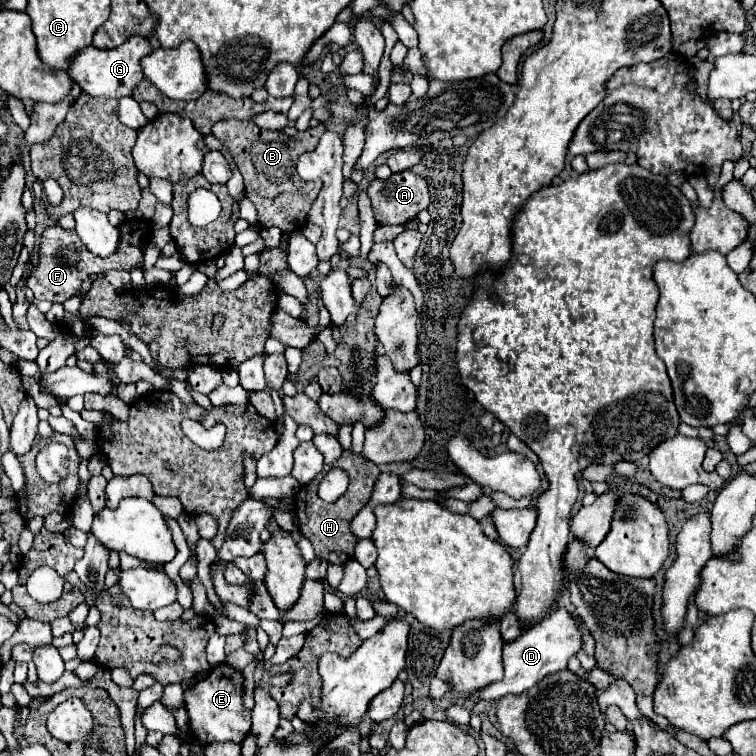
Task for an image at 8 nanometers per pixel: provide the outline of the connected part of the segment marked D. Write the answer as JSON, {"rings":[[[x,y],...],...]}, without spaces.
{"rings":[[[560,607],[552,611],[544,623],[538,623],[536,627],[522,633],[518,639],[504,645],[504,679],[500,683],[494,683],[492,687],[486,687],[484,691],[478,691],[472,695],[472,699],[500,699],[508,693],[522,693],[534,687],[544,675],[554,671],[564,671],[570,657],[576,657],[582,649],[582,631],[578,625],[576,615],[572,615],[566,607]]]}

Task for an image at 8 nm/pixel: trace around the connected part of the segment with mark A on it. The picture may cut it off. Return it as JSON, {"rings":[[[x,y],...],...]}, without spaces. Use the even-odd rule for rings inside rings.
{"rings":[[[412,171],[392,173],[386,181],[372,181],[368,197],[378,225],[404,225],[430,203],[426,179]]]}

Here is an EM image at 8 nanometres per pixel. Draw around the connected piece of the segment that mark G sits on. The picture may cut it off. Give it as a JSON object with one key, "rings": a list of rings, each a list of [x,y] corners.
{"rings":[[[130,37],[116,49],[98,49],[98,47],[84,47],[76,53],[70,61],[70,75],[76,83],[92,97],[108,97],[108,99],[122,99],[132,95],[138,83],[144,79],[140,71],[140,59],[150,53],[152,47],[144,37]]]}

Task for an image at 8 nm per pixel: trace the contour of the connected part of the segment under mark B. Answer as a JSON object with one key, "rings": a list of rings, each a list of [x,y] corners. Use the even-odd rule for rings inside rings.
{"rings":[[[226,119],[212,127],[212,135],[226,145],[238,171],[242,173],[246,197],[254,203],[258,211],[258,223],[264,229],[278,227],[284,233],[294,233],[306,225],[308,211],[314,199],[318,197],[322,183],[320,181],[306,183],[298,179],[296,161],[302,153],[316,149],[316,143],[320,141],[322,133],[324,133],[322,123],[318,127],[300,131],[294,137],[288,137],[282,131],[264,131],[258,129],[254,123],[240,119]]]}

